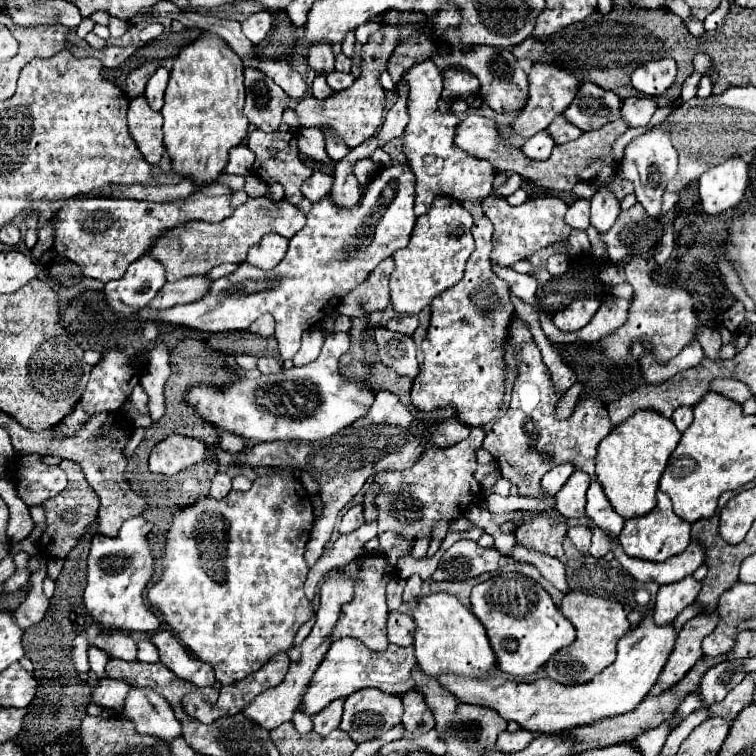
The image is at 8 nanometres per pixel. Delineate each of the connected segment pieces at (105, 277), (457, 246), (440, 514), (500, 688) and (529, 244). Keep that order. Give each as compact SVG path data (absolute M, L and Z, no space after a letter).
M225 185L203 187L187 199L155 203L137 199L87 199L87 209L83 209L83 199L71 199L63 209L57 211L55 223L55 251L71 259L83 269L85 277L99 279L103 283L119 279L125 275L129 263L145 255L155 239L163 231L189 221L209 221L219 223L227 219L233 209L229 207L231 189Z
M439 195L429 211L417 217L409 245L395 251L393 255L395 271L391 273L389 289L395 311L415 315L423 307L427 307L433 297L461 281L465 263L475 247L471 237L471 225L471 213L463 207L463 203L451 199L449 195Z
M473 427L469 437L455 443L453 447L439 449L431 441L425 443L425 449L415 461L413 467L397 473L377 473L375 481L381 485L381 493L375 499L379 509L379 533L395 531L401 539L417 541L417 539L431 539L431 527L439 521L447 521L447 525L465 515L471 507L471 501L479 501L483 495L481 483L473 477L477 469L477 449L485 439L483 427Z
M651 609L645 613L639 627L627 633L617 645L617 659L613 665L605 667L601 675L597 675L591 683L585 685L561 685L553 679L537 679L533 683L515 683L501 677L483 677L483 679L465 679L443 675L437 681L451 691L461 703L475 703L495 709L503 719L517 721L519 727L533 733L561 733L567 729L583 727L587 723L623 715L633 711L655 685L657 675L661 673L673 645L677 633L673 625L655 625L651 619Z
M485 197L483 199L483 213L491 219L491 223L495 225L493 231L493 251L491 251L491 259L497 261L499 265L513 265L515 261L527 259L529 255L533 255L535 251L559 241L559 239L567 239L571 235L571 227L567 227L565 223L565 213L567 213L569 205L559 199L559 197L537 197L537 199L529 199L519 207L513 207L505 201L505 197Z

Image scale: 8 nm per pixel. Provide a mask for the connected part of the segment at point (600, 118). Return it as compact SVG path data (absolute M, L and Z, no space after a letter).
M583 83L573 103L561 117L565 117L583 131L591 131L609 121L617 121L619 107L621 99L613 91L605 91L593 83Z

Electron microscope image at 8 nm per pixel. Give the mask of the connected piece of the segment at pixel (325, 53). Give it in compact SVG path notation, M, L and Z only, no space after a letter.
M317 43L309 49L309 57L307 57L307 63L309 67L317 73L317 75L329 75L335 71L333 63L335 63L335 57L331 53L331 47L327 43Z

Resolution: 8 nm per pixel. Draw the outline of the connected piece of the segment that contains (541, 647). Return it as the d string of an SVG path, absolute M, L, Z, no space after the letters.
M499 573L471 593L471 611L483 623L501 671L517 677L533 675L551 655L575 641L575 627L565 619L551 595L531 577Z

